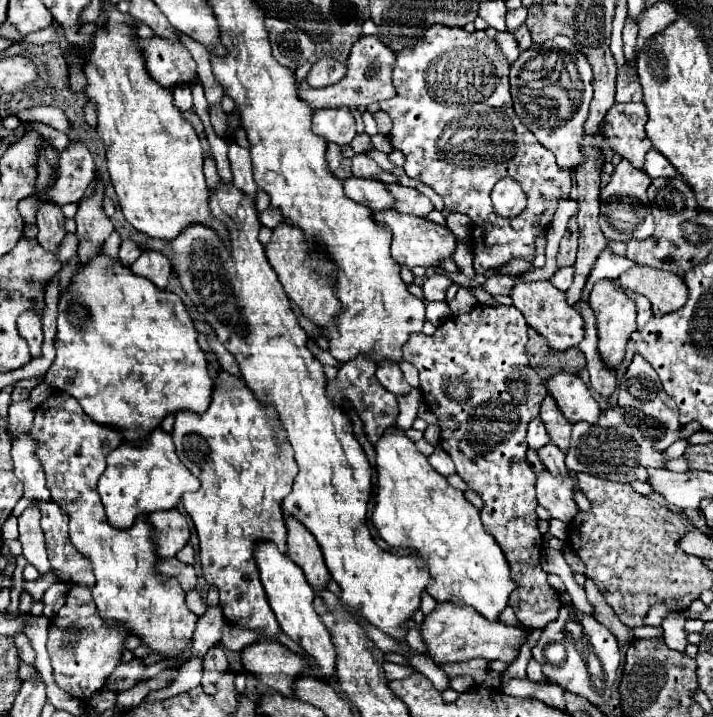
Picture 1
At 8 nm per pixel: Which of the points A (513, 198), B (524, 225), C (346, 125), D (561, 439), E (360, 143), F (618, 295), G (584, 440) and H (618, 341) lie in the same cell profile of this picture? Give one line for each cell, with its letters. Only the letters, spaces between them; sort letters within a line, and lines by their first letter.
A
B
C
D
E
F H
G

